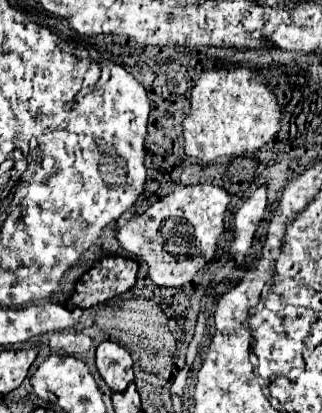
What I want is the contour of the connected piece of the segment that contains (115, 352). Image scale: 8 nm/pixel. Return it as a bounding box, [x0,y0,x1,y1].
[96,342,134,392]

